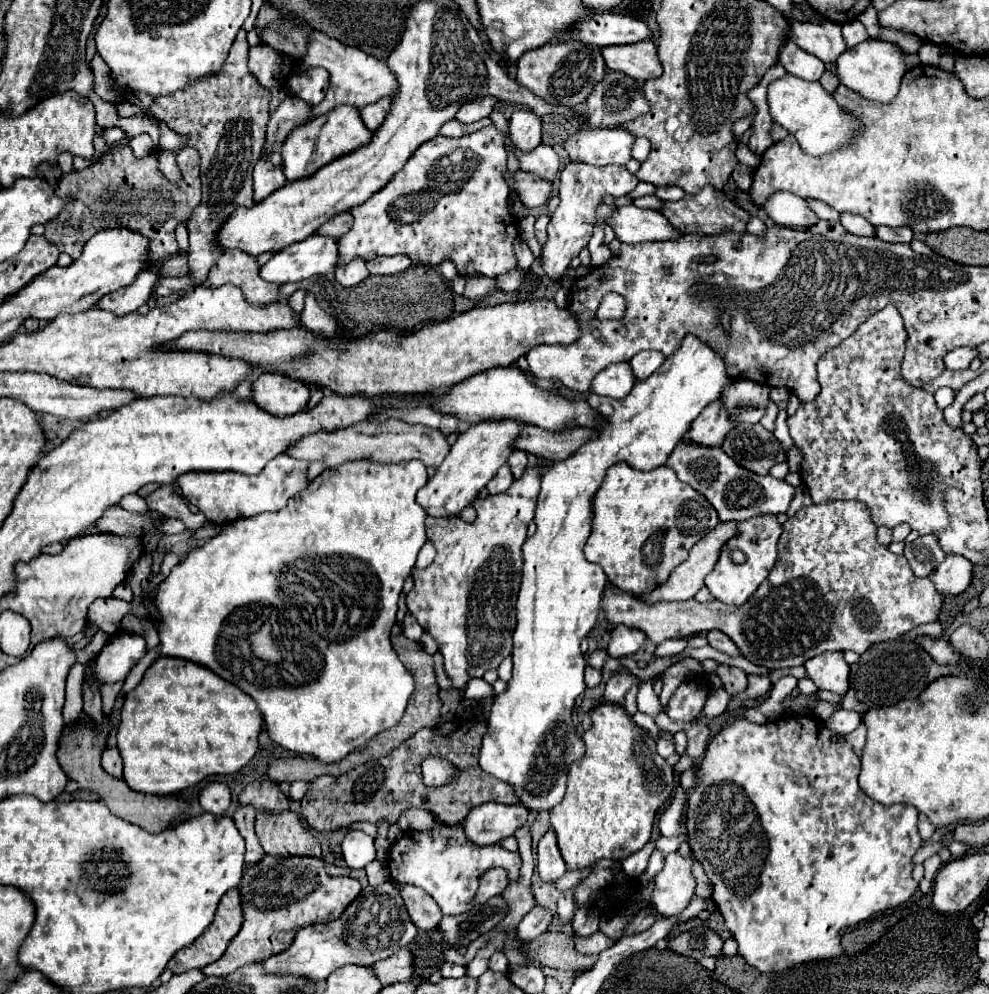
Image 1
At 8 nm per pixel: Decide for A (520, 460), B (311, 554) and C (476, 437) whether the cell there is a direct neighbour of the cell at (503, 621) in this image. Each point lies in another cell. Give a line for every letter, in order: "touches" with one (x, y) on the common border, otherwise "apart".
A: touches (521, 475)
B: touches (425, 528)
C: touches (443, 516)

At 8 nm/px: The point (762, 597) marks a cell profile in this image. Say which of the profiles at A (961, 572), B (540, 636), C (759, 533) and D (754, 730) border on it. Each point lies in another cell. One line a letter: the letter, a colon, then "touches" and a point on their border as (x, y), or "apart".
A: touches (935, 587)
B: touches (601, 594)
C: touches (762, 582)
D: apart

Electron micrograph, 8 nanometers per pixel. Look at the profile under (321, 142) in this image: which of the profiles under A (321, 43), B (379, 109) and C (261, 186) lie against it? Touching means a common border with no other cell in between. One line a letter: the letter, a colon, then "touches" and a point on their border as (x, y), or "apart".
A: touches (335, 107)
B: touches (364, 122)
C: touches (284, 173)

